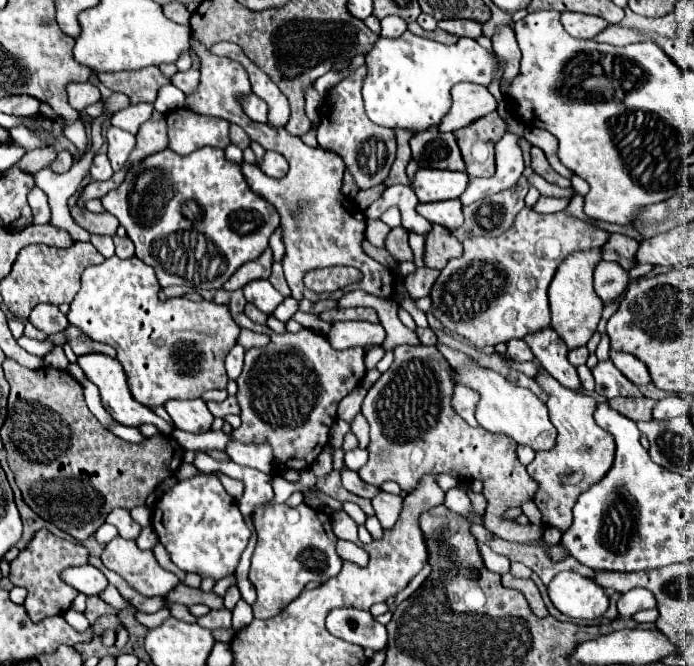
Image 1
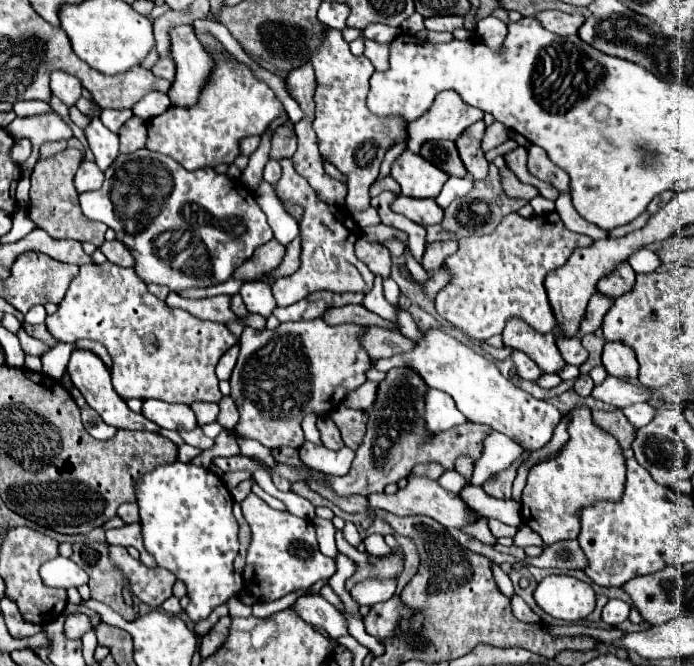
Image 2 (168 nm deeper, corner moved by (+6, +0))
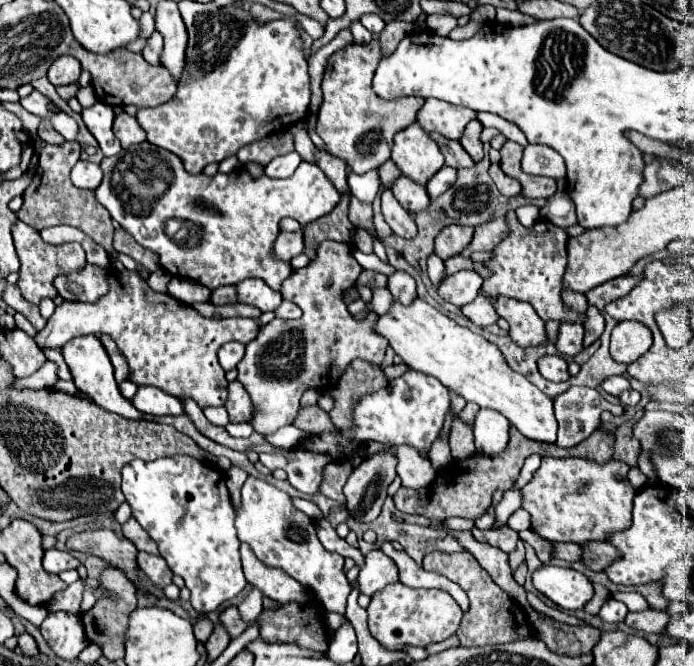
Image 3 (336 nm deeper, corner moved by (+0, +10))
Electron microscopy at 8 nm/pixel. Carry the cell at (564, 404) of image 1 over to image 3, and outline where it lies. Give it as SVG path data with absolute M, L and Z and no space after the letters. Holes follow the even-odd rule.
M543 458L531 482L521 488L521 508L531 514L531 530L551 542L575 544L609 540L613 532L627 530L635 498L627 472L629 466L619 460L595 464L579 458Z

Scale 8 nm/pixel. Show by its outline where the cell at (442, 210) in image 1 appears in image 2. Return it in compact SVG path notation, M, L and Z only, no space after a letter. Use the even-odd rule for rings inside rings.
M399 196L393 202L393 210L401 212L403 216L421 226L439 224L443 220L443 208L435 200L417 200L409 196Z

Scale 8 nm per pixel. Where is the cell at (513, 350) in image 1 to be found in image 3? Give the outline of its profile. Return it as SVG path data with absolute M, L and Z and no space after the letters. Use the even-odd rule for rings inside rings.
M559 354L557 356L543 356L539 358L539 372L551 380L551 382L565 382L571 378L569 370L567 370L567 360L561 358Z

